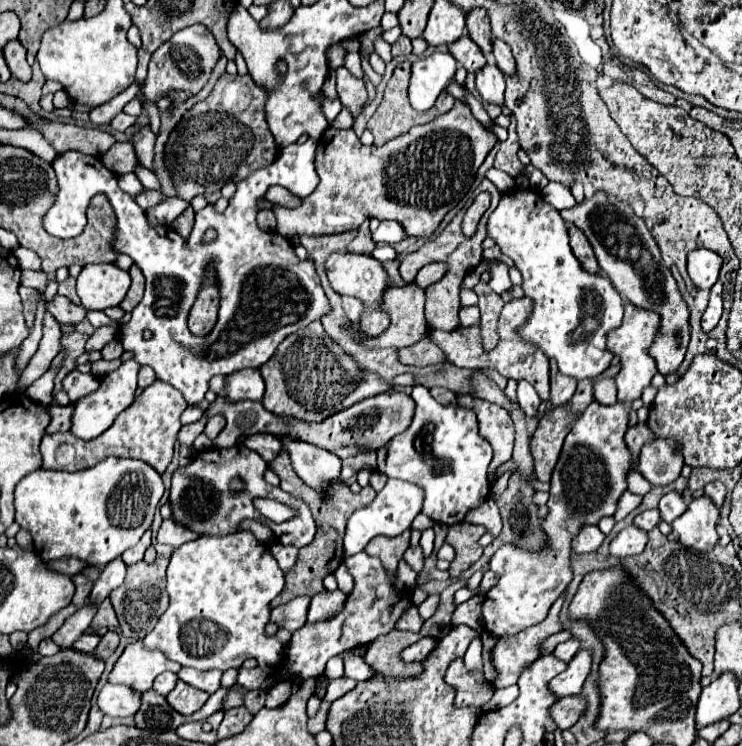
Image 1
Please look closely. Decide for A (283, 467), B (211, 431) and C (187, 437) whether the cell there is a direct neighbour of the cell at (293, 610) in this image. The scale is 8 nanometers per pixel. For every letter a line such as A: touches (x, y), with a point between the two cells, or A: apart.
A: touches (291, 599)
B: apart
C: apart

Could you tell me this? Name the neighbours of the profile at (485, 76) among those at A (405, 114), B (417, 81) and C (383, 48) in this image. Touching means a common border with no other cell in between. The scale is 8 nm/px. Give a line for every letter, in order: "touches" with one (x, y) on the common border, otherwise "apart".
A: apart
B: apart
C: apart

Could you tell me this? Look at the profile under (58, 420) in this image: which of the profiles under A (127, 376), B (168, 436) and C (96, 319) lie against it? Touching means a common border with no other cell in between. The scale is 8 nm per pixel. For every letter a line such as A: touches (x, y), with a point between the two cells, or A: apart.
A: touches (71, 416)
B: touches (57, 432)
C: apart

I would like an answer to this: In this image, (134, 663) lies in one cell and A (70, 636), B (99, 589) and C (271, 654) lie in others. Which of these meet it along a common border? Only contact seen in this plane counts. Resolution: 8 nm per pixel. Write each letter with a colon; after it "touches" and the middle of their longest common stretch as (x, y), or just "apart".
A: apart
B: apart
C: touches (156, 649)

